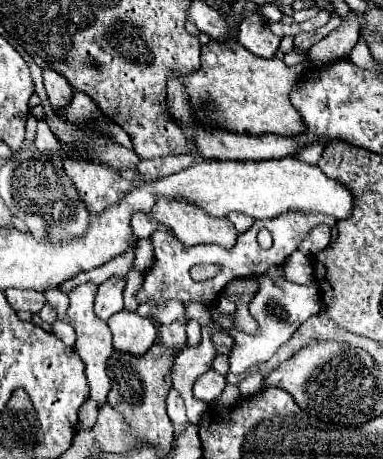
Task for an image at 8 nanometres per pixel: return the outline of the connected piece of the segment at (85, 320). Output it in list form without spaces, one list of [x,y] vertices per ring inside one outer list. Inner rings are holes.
[[[83,283],[79,287],[75,287],[73,291],[69,291],[69,309],[67,309],[67,317],[77,333],[77,341],[75,341],[75,351],[81,355],[81,359],[87,365],[87,379],[91,385],[91,399],[97,401],[97,405],[105,405],[107,403],[107,393],[111,391],[111,383],[107,377],[107,359],[111,357],[111,345],[107,343],[107,335],[97,335],[97,315],[93,311],[93,299],[97,295],[97,285],[95,283]]]

